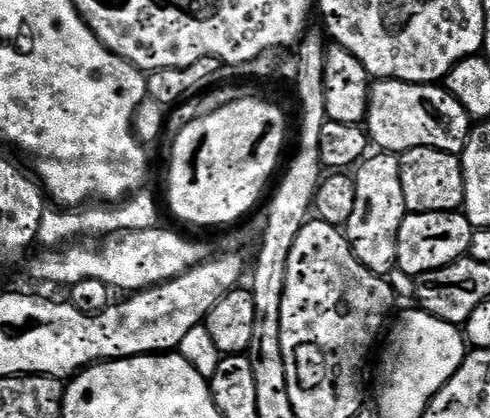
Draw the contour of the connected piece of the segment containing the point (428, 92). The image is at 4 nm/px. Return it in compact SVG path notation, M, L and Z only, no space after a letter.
M381 80L375 86L374 99L368 102L366 128L374 135L381 150L402 154L407 149L425 145L438 151L461 154L474 122L467 111L439 84L408 84L405 81Z

